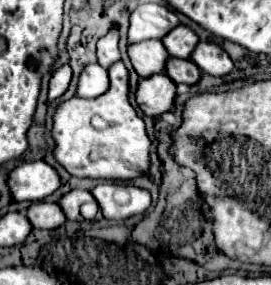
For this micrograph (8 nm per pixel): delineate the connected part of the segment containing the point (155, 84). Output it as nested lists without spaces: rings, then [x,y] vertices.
[[[157,74],[149,78],[141,78],[137,82],[135,100],[143,114],[147,116],[159,116],[163,112],[169,112],[175,100],[175,84],[169,80],[167,74]]]

